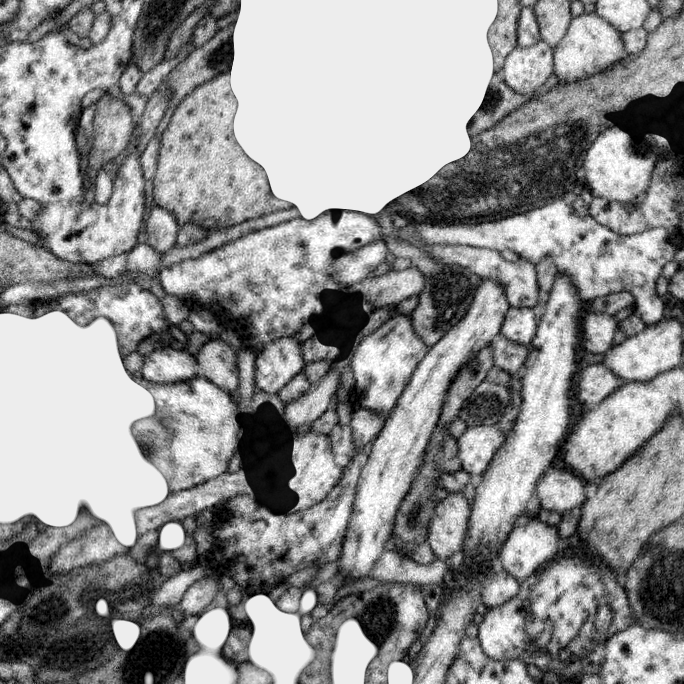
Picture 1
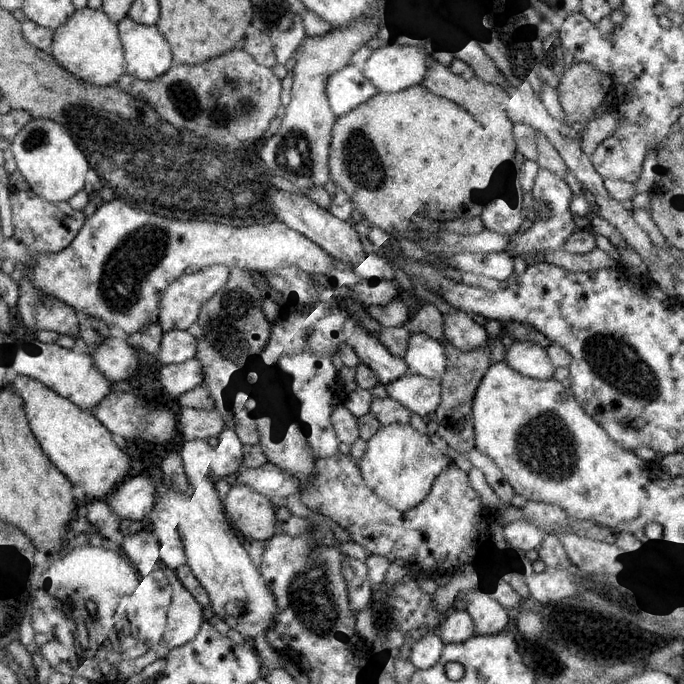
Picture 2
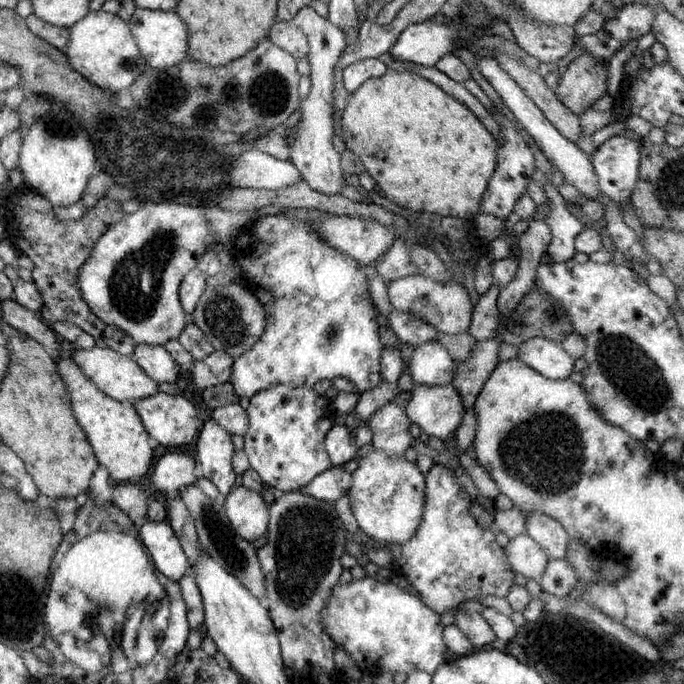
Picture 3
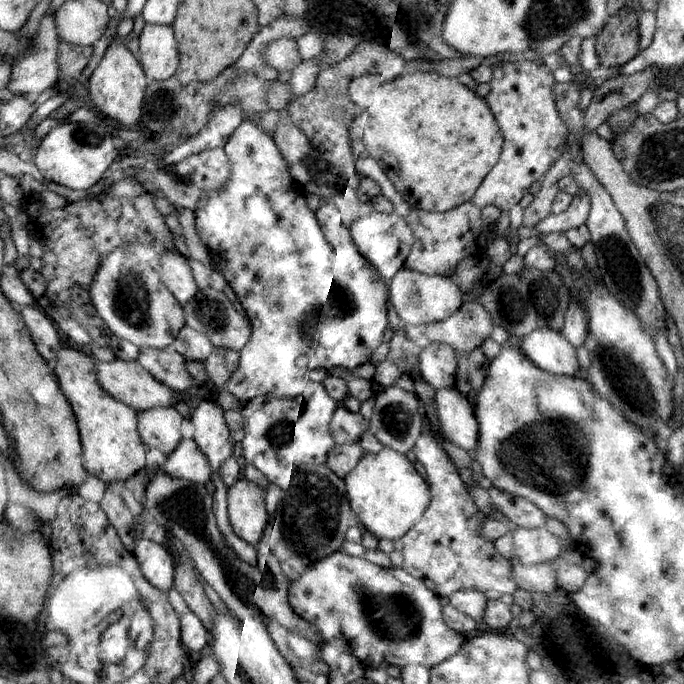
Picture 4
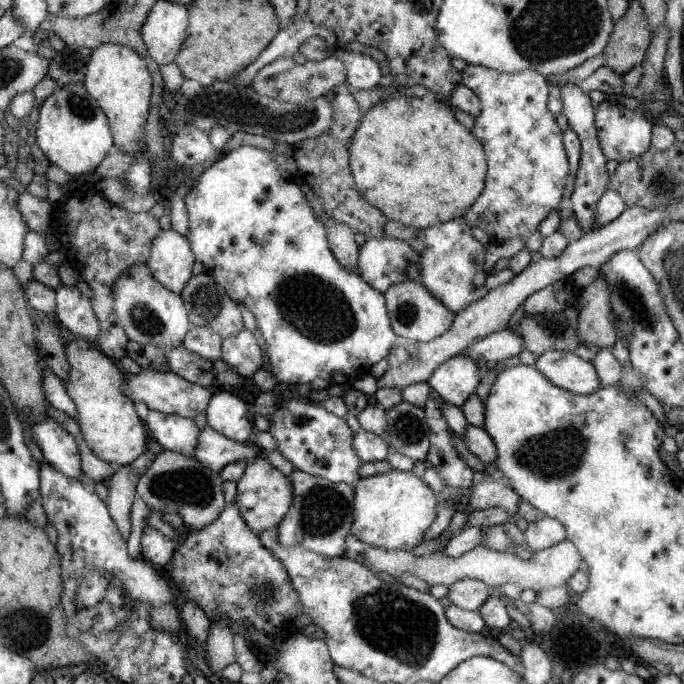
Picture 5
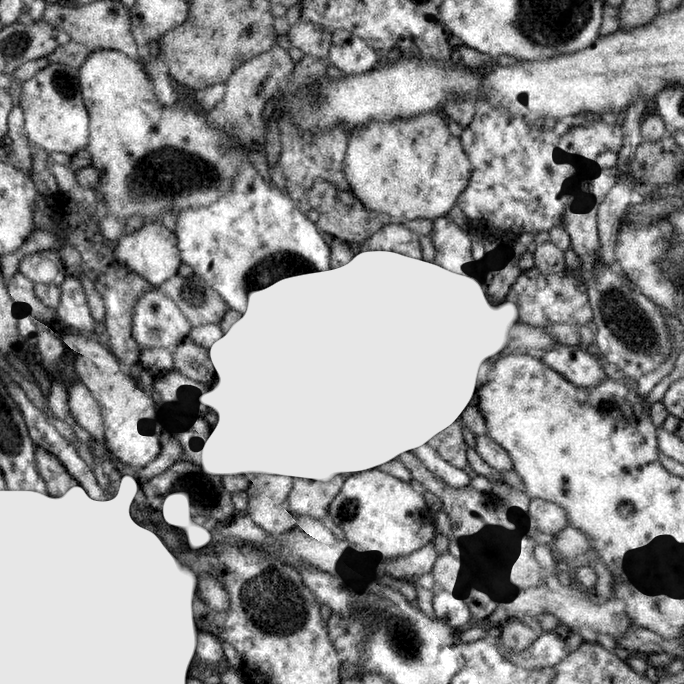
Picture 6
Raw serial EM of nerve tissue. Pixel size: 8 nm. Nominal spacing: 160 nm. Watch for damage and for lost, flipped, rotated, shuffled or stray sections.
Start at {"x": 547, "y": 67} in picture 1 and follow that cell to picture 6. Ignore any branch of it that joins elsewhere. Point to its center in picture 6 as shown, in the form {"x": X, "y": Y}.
{"x": 158, "y": 11}

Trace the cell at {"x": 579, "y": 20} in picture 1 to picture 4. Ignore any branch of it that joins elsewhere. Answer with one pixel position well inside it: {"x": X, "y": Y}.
{"x": 117, "y": 84}

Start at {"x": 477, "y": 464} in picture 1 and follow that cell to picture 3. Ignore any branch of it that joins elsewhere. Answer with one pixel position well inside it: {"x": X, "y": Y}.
{"x": 215, "y": 449}

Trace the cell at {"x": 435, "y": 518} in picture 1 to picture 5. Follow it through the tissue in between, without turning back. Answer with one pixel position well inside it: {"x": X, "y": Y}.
{"x": 265, "y": 496}

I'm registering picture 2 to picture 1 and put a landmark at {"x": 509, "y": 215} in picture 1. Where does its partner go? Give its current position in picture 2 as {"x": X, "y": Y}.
{"x": 178, "y": 224}

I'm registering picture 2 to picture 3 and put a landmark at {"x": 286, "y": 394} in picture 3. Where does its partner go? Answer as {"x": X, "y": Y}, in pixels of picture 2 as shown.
{"x": 302, "y": 379}

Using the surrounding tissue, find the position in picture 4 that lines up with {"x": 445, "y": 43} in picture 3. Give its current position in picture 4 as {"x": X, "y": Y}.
{"x": 476, "y": 37}

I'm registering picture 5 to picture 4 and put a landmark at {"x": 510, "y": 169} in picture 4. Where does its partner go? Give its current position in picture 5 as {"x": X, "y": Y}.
{"x": 505, "y": 192}

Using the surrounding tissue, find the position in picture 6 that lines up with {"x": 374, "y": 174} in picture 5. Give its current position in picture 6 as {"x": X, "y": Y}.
{"x": 365, "y": 166}

